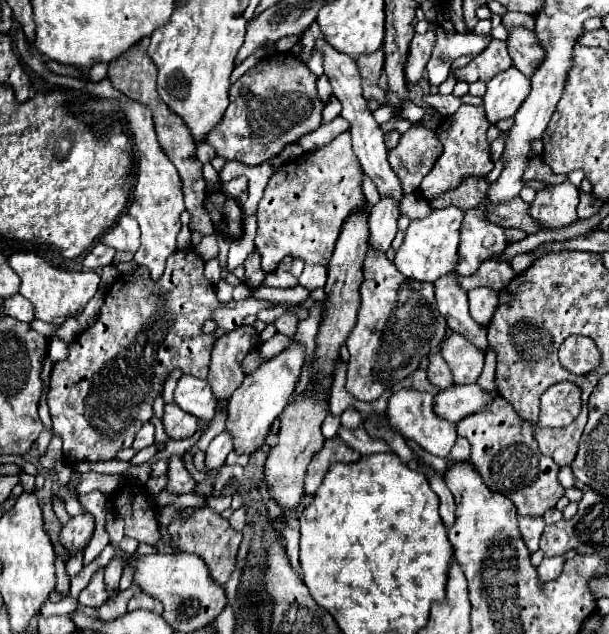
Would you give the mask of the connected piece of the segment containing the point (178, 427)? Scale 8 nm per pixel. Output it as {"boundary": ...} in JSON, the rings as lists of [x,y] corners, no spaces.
{"boundary":[[[168,403],[164,407],[164,417],[162,417],[162,423],[164,423],[164,429],[168,433],[170,439],[186,439],[186,437],[192,437],[196,433],[196,423],[198,419],[186,411],[182,411],[176,403]]]}

